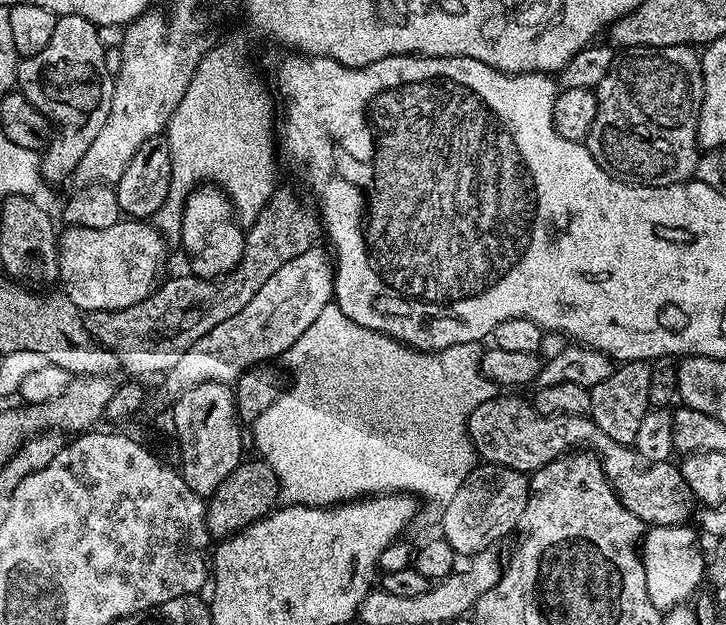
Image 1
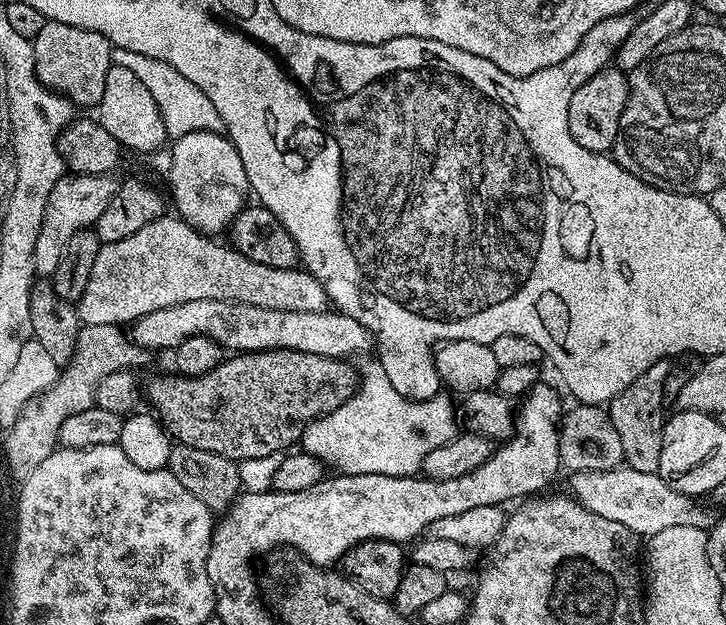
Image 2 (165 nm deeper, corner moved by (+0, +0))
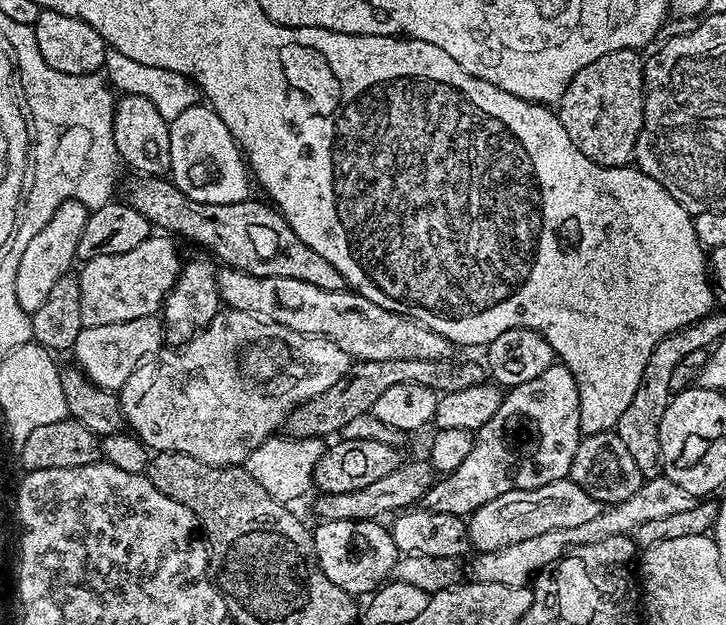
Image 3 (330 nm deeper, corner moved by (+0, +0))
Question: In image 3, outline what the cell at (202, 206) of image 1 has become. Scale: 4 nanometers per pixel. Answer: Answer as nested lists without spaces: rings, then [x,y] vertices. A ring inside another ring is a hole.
[[[197,103],[169,123],[170,179],[194,202],[229,204],[249,199],[250,172],[240,151],[240,145],[226,130],[226,122],[218,118],[213,108]]]

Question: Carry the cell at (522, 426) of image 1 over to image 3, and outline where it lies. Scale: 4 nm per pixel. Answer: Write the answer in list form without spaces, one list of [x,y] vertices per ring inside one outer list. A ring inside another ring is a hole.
[[[405,459],[391,474],[378,478],[371,486],[365,486],[362,490],[350,490],[346,494],[330,494],[329,492],[317,495],[312,508],[320,515],[321,521],[326,520],[375,520],[387,512],[399,513],[401,510],[411,509],[419,505],[434,483],[434,469],[427,459]]]

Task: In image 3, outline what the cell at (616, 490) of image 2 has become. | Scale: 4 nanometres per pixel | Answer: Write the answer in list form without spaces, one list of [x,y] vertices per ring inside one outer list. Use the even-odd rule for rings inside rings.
[[[567,478],[550,482],[534,490],[514,490],[478,506],[478,510],[467,517],[468,538],[476,552],[498,550],[502,546],[514,546],[514,542],[526,542],[526,538],[538,538],[550,530],[582,526],[590,518],[598,518],[602,506],[582,486]]]

